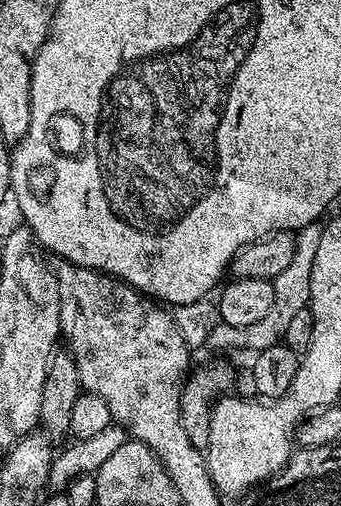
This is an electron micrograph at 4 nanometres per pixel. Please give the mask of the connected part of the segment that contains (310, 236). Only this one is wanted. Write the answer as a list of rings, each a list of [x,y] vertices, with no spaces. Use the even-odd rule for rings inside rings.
[[[318,223],[298,229],[293,259],[289,262],[288,267],[285,270],[281,270],[281,274],[272,281],[274,286],[273,307],[269,310],[269,313],[265,314],[261,321],[253,322],[250,326],[235,327],[229,323],[219,321],[213,326],[213,329],[209,331],[209,336],[207,336],[206,347],[208,349],[219,350],[237,346],[256,353],[282,341],[285,329],[290,325],[291,319],[294,319],[294,315],[298,311],[308,307],[311,301],[311,295],[309,294],[310,275],[312,274],[314,255],[317,254],[318,243],[320,242],[320,230],[321,226]]]

